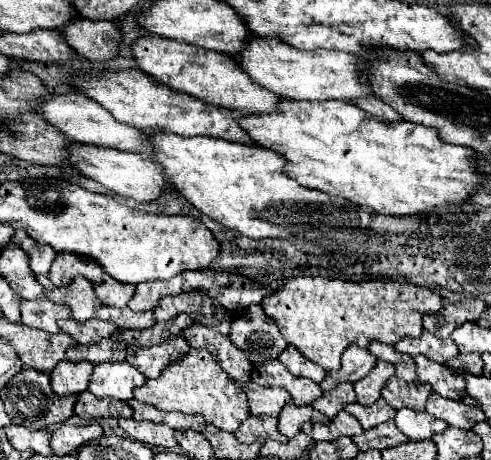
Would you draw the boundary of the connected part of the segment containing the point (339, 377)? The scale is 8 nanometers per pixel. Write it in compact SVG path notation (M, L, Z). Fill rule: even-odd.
M352 344L342 354L342 368L338 372L328 372L328 376L324 378L324 382L320 384L320 388L324 392L330 392L340 382L356 384L358 380L362 380L374 368L374 362L376 362L376 358L368 350Z

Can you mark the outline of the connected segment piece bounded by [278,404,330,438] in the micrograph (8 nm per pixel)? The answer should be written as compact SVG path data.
M286 404L286 408L282 410L282 414L280 414L278 420L280 420L278 430L286 438L296 436L302 430L304 422L324 422L324 424L330 422L324 414L320 414L312 406L296 406L296 404Z

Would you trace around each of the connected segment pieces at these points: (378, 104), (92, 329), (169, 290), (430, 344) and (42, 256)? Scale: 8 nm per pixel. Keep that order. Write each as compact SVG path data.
M374 96L372 98L366 98L366 100L358 100L356 106L362 108L362 110L366 110L368 114L376 116L378 120L388 120L388 122L402 120L402 114L394 112L394 108L390 108L386 102L382 102L380 98L374 98Z
M72 318L60 320L60 330L70 334L78 344L98 344L102 338L110 338L118 328L114 322L102 322L98 318L86 320L86 322L76 322Z
M174 276L172 280L154 280L154 282L142 282L136 286L136 294L128 302L128 306L134 312L154 310L154 304L162 300L162 296L176 296L182 290L182 276Z
M422 332L420 338L404 338L394 346L398 352L408 354L408 356L426 356L438 364L448 362L450 358L458 356L458 346L450 338L436 338L430 332Z
M16 230L16 234L12 236L12 242L14 242L16 246L20 246L20 248L30 256L30 268L32 268L32 272L36 274L36 280L38 280L44 288L54 290L56 286L50 284L50 280L48 280L48 270L50 270L50 264L52 264L56 252L54 252L50 246L46 246L46 244L38 244L34 238L30 238L30 236L28 236L26 232L22 232L22 230Z

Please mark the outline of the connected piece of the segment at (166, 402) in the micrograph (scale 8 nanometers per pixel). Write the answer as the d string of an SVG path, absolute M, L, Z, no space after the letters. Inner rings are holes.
M190 348L190 352L180 362L172 362L160 378L146 380L142 388L134 390L134 398L166 412L202 414L208 424L214 424L226 432L236 432L242 420L250 416L246 392L234 384L234 380L222 370L214 356L210 356L210 352L194 348Z

